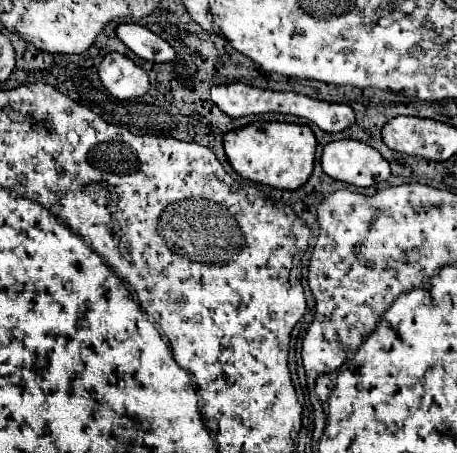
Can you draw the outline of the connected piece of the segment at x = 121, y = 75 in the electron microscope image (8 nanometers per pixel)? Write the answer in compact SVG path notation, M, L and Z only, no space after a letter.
M109 53L99 65L99 79L115 99L141 97L149 91L149 79L141 67L121 53Z

